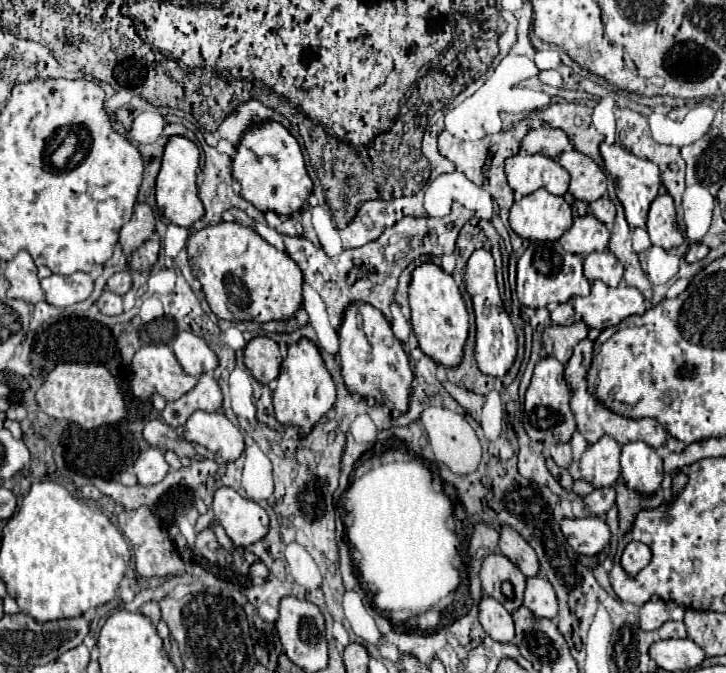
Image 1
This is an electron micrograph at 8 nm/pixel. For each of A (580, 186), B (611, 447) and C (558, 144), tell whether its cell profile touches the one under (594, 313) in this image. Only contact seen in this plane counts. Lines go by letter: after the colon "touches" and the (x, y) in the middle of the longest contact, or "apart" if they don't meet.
A: apart
B: apart
C: apart

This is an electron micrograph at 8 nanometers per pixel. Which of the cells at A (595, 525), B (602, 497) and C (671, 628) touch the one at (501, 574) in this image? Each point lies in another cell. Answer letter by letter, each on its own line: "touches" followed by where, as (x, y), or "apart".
A: apart
B: apart
C: apart

